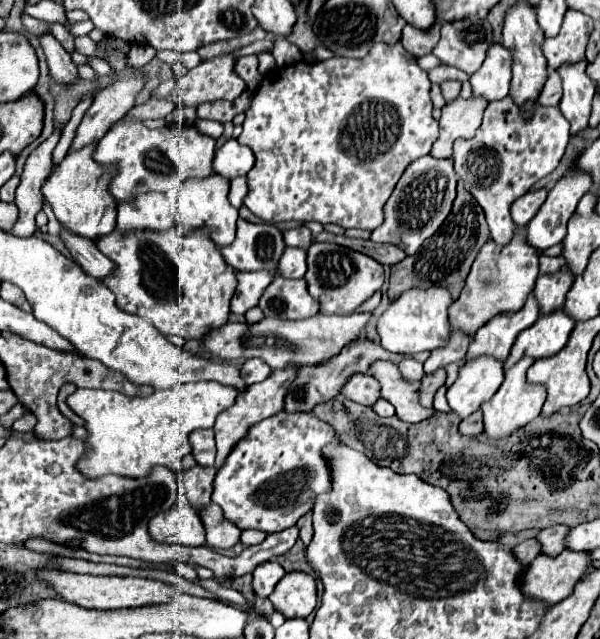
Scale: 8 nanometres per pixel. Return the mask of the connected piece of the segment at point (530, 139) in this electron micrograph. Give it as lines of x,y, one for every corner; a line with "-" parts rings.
511,95
501,101
493,101
487,105
483,123
473,139
455,141
453,147
455,173
463,179
465,189
483,207
491,229
491,239
499,247
509,243
513,237
515,225
509,217
511,203
557,167
569,141
569,121
561,117
559,107
541,107
535,101
527,101
527,113
525,107
519,107

